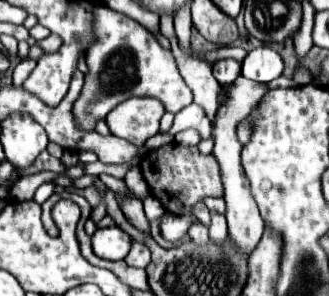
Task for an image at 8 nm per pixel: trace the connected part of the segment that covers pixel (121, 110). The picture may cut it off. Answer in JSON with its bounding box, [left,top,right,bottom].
[106,97,164,147]

